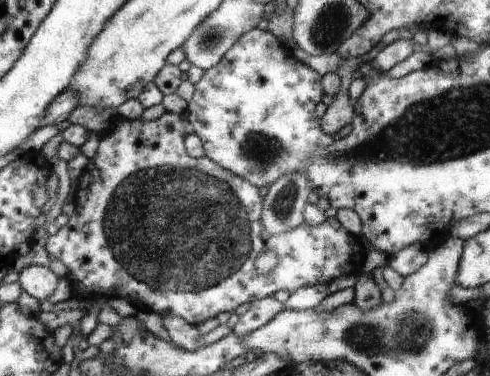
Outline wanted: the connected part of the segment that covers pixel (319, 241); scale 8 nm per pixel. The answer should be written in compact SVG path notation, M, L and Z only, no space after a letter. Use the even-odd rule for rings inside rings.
M164 112L160 118L152 121L145 121L142 118L134 121L117 118L112 129L99 136L98 151L92 159L88 159L86 167L78 178L74 199L75 211L69 216L68 223L58 229L56 235L48 237L45 246L49 257L59 259L65 265L67 269L66 279L72 283L77 297L89 301L95 301L99 297L108 299L122 297L135 304L137 309L158 313L162 318L181 317L190 325L195 326L216 318L218 313L228 312L232 314L241 305L249 305L256 300L271 299L278 290L286 290L292 293L300 287L326 285L342 276L359 277L362 274L362 259L364 259L364 255L369 249L368 243L362 235L351 235L338 222L336 216L332 219L328 218L320 225L310 225L310 223L304 222L302 225L298 225L296 229L286 231L284 235L270 235L266 231L266 227L262 225L264 199L260 195L258 187L248 183L244 177L235 176L231 171L222 169L206 156L198 159L191 158L185 150L183 122L182 114L176 115L176 113L168 112ZM262 251L274 251L278 255L278 265L266 275L258 273L256 267L254 267L254 261L258 259L258 255Z

